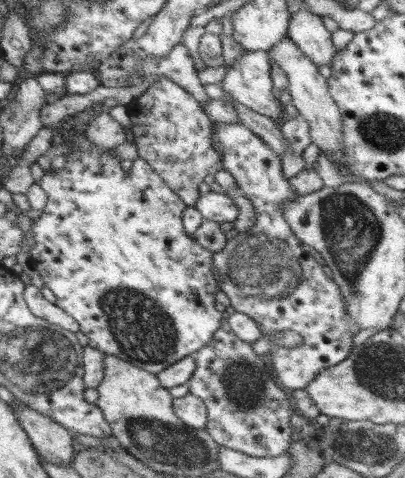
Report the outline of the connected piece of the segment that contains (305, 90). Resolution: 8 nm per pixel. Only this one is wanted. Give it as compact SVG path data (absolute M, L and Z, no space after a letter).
M283 38L273 45L267 52L284 71L289 81L292 105L296 107L300 115L308 122L311 142L321 149L321 153L327 155L327 159L333 162L342 175L354 176L347 168L345 160L345 143L343 138L342 116L334 98L329 92L326 78L318 72L318 66L308 59L304 52L288 38Z

